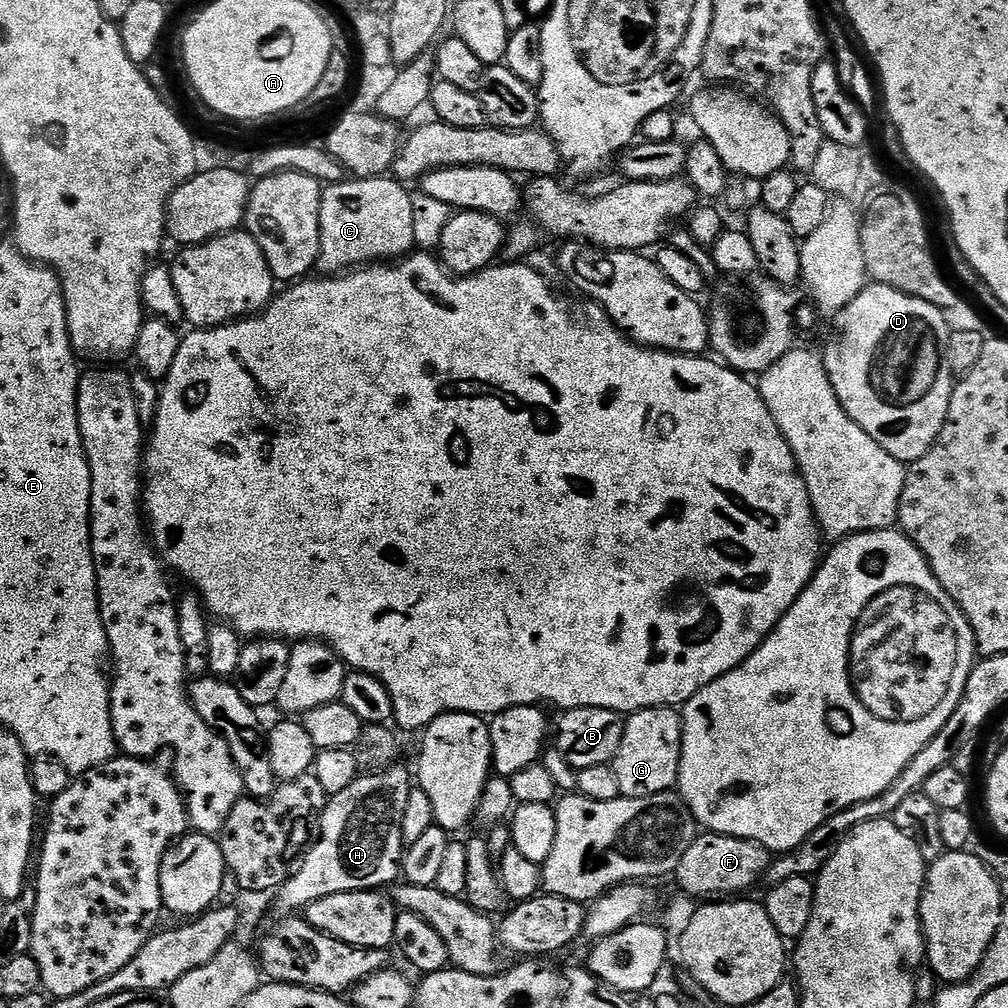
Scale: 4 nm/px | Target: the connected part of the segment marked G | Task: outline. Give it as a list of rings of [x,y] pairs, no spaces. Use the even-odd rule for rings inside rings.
[[[672,706],[644,708],[641,712],[631,713],[625,719],[622,742],[611,762],[614,774],[618,774],[618,790],[621,796],[646,798],[671,792],[677,787],[683,729],[681,713]]]

